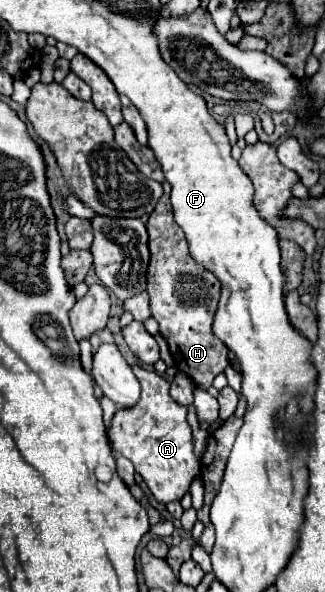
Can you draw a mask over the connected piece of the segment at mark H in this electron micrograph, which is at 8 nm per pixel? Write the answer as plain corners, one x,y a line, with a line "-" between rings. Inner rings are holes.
164,194
156,204
154,212
148,218
146,228
150,234
148,242
150,264
146,274
146,284
148,284
146,292
150,294
152,318
160,324
160,334
168,342
178,370
188,374
196,386
208,390
214,378
222,374
230,364
228,348
212,332
212,318
220,300
220,280
190,256
186,236
180,230
180,226
174,222
168,194
-
180,296
194,296
194,298
202,296
202,298
182,302

